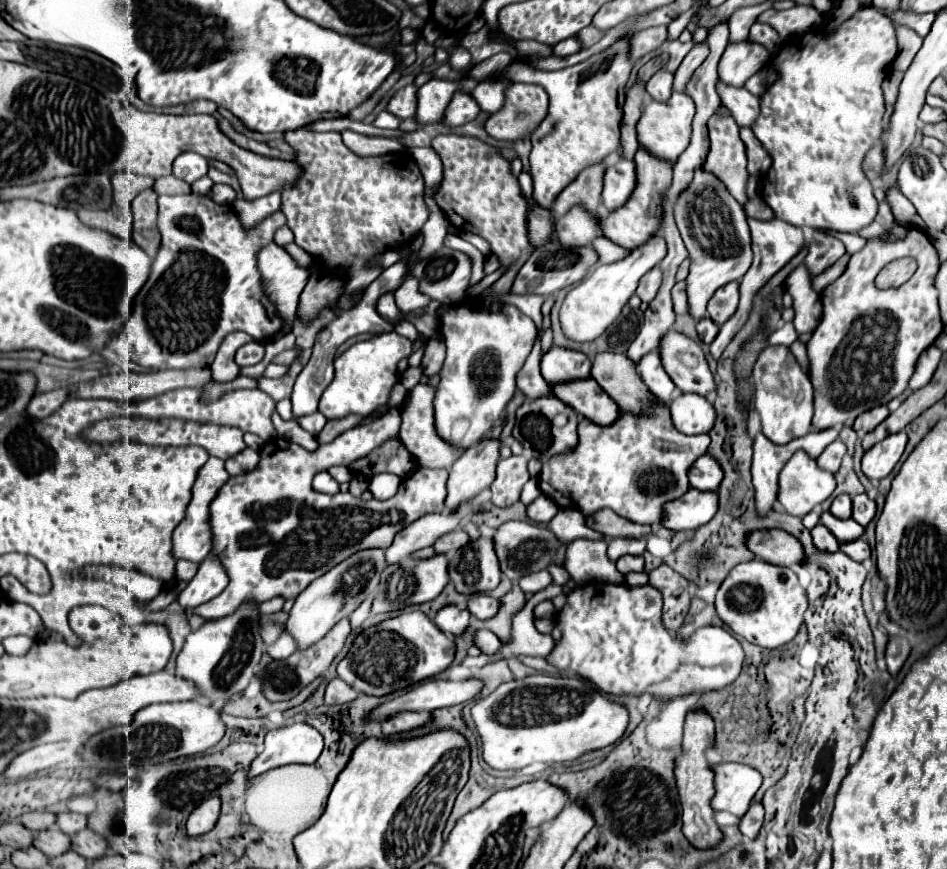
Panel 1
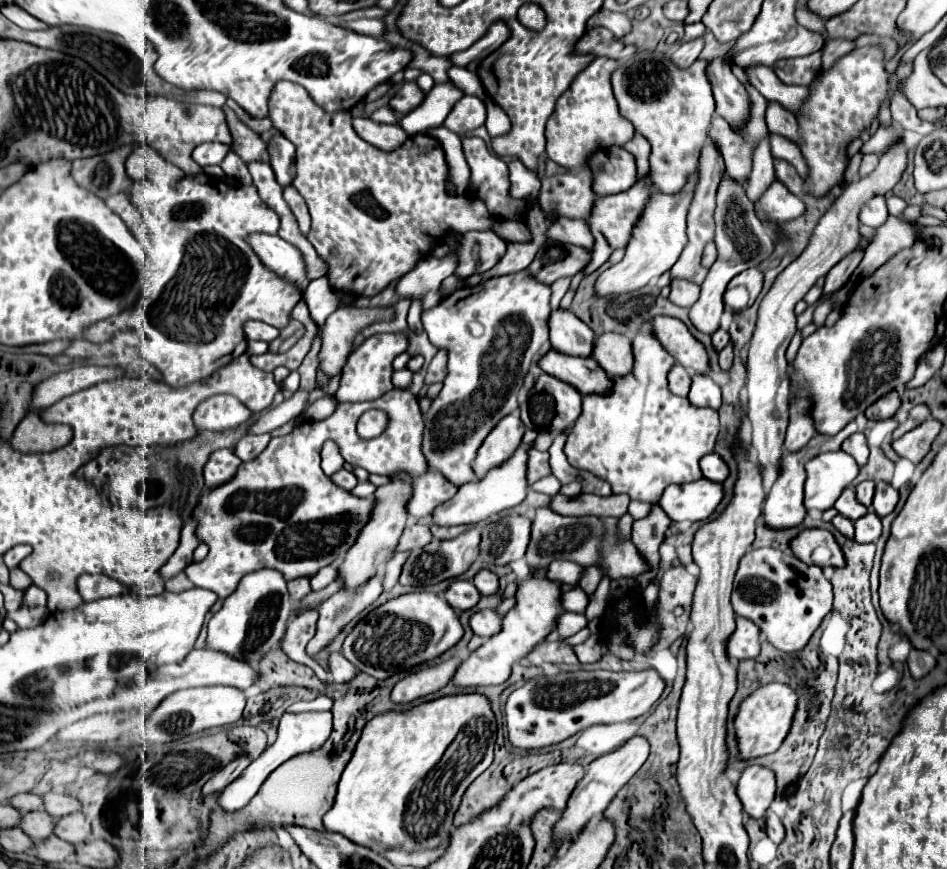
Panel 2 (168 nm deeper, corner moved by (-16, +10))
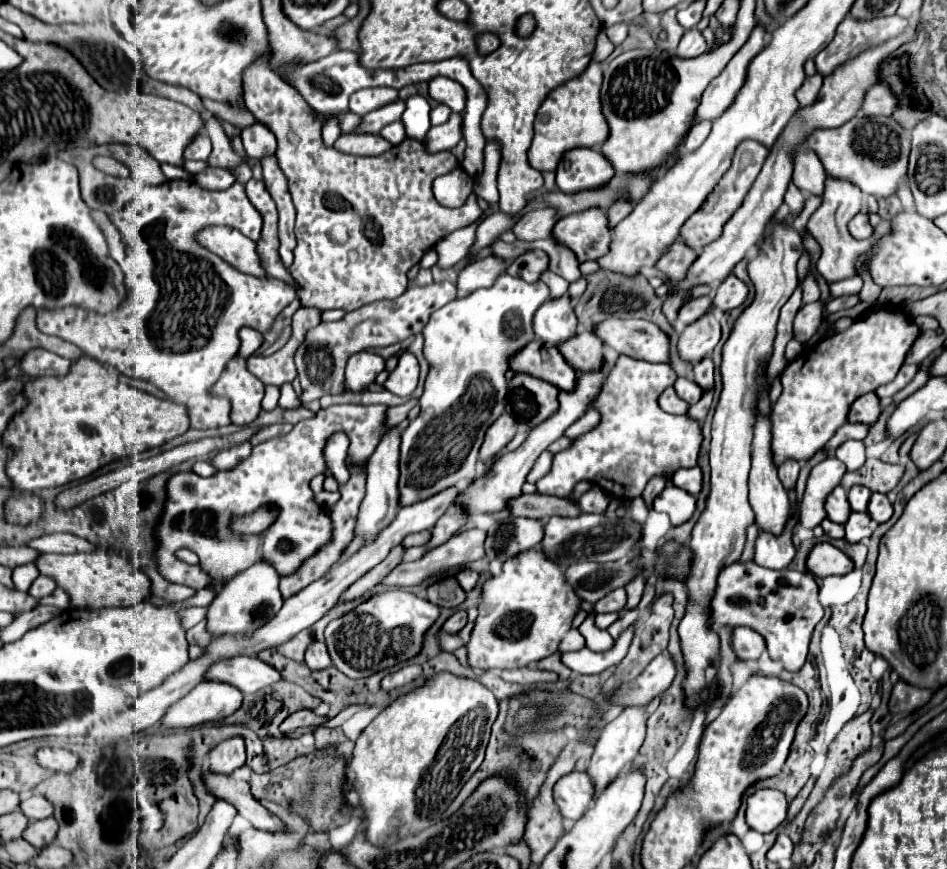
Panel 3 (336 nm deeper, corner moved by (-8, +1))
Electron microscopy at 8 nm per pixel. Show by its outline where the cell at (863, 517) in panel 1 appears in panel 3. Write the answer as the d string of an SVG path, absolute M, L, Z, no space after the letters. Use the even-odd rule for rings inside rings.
M874 492L870 496L870 502L868 502L868 514L874 522L882 524L886 522L890 516L892 516L892 504L888 502L886 494L880 494L880 492Z

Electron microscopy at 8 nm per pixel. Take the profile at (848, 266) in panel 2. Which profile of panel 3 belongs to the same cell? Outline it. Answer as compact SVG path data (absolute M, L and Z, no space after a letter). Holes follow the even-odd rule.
M822 302L804 304L794 320L794 340L806 344L818 330L822 322Z

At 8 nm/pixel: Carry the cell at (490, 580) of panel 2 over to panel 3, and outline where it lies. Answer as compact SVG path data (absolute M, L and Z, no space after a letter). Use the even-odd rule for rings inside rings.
M460 568L460 570L456 572L456 580L458 580L458 584L460 584L466 592L470 592L470 590L476 586L476 582L478 582L478 572L474 572L474 570L470 570L470 568Z

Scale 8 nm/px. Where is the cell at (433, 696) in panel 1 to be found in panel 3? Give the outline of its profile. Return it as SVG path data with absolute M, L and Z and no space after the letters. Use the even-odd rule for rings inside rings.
M538 544L508 558L502 572L482 584L478 618L466 646L472 668L524 668L554 654L564 634L572 628L582 600L566 582L566 568L550 560L540 548Z

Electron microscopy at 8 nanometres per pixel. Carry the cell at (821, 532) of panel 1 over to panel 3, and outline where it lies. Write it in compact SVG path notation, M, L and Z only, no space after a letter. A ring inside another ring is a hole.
M826 518L824 522L820 522L820 526L824 528L824 534L830 538L844 538L844 526L842 524L836 524L836 522Z

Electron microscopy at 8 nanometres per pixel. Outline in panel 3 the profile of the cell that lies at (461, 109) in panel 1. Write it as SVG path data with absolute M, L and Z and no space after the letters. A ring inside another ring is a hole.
M452 114L446 124L440 124L436 128L432 126L424 138L424 150L428 150L428 154L436 154L436 152L454 148L462 138L460 128L462 128L462 116L460 114Z

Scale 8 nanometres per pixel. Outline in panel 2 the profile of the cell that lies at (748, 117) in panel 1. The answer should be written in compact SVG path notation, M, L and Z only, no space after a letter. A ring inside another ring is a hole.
M768 101L768 107L766 107L766 125L768 125L770 133L780 133L780 135L796 141L796 119L780 103Z

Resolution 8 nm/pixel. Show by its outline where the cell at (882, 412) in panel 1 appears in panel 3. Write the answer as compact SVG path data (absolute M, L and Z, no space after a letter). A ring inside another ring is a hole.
M874 392L862 394L860 398L854 400L848 412L848 422L868 422L874 424L880 416L880 400Z

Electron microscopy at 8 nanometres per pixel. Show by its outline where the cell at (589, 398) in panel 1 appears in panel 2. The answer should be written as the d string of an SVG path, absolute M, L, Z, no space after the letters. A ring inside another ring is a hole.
M550 349L538 365L544 373L572 385L582 395L608 395L612 391L612 379L594 357L568 357Z

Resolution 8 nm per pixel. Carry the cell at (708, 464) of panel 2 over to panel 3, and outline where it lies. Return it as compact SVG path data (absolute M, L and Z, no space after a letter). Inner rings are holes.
M680 468L672 474L672 486L696 496L702 490L702 470L694 468Z

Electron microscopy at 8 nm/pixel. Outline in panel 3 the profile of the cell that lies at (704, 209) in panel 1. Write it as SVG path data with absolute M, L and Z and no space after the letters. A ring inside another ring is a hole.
M706 314L700 322L686 326L678 338L678 354L684 362L696 364L710 356L720 340L720 322L714 314Z

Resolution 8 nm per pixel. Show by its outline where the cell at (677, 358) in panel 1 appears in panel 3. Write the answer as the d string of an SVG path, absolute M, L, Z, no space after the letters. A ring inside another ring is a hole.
M610 318L596 324L594 334L603 342L610 367L621 354L648 362L668 362L668 336L648 320Z

